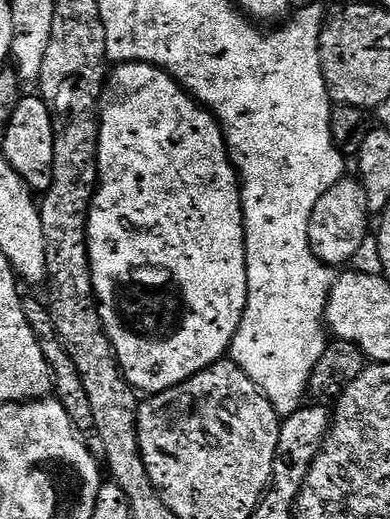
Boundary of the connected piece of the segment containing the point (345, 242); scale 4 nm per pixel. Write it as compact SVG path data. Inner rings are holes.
M343 178L315 202L315 210L311 210L309 219L309 245L318 260L330 266L345 264L365 244L365 235L370 235L369 219L371 213L365 197L365 188L360 179Z

